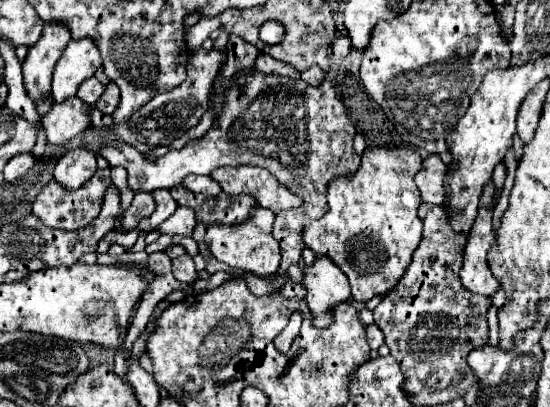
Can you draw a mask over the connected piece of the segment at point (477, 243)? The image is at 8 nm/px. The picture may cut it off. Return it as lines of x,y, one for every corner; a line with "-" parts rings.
490,182
486,190
490,190
492,194
484,194
480,198
478,216
476,216
476,222
472,226
472,236
468,236
468,242
464,248
464,264
460,270
460,280
468,292
492,296
500,288
500,284
492,276
492,272
488,268
488,260
486,260
486,254
494,242
492,240
494,238
492,208
496,204
494,184

